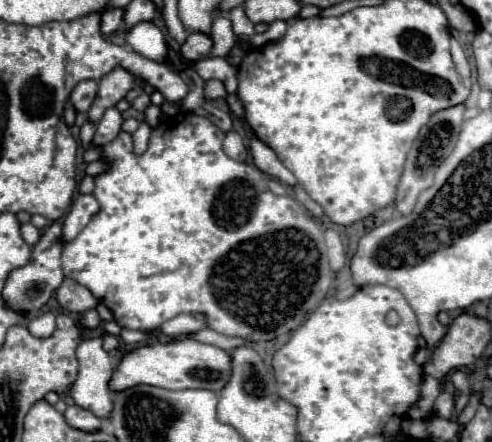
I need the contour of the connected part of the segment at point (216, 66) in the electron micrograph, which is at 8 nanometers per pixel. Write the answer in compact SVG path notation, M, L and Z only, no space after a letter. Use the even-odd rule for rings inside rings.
M207 57L199 63L195 63L193 69L201 75L201 79L205 79L205 81L207 79L219 79L219 81L223 81L229 95L235 93L235 89L237 89L237 67L233 67L227 59Z

